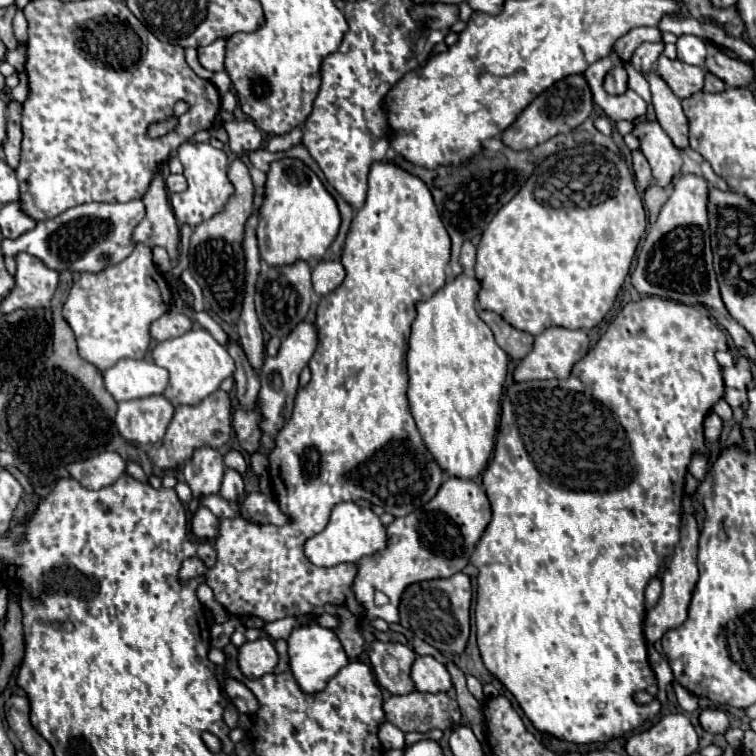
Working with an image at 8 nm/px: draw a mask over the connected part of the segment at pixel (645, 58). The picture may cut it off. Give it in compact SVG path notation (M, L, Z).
M643 42L643 44L635 50L635 54L633 54L633 58L631 58L633 68L647 76L647 74L651 72L651 68L653 68L655 60L663 54L663 48L665 48L663 42Z

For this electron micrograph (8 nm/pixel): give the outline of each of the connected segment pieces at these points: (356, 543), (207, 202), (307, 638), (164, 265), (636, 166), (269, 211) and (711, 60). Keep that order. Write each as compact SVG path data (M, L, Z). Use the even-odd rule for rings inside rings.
M339 502L331 510L329 524L319 534L311 536L305 542L305 556L315 566L337 566L341 562L357 562L361 556L375 554L383 550L387 544L385 528L379 522L379 516L373 514L369 508L361 508L353 502Z
M189 142L179 146L177 156L185 168L183 174L189 182L189 188L181 194L173 194L171 206L173 206L175 218L179 224L189 224L191 228L195 228L199 222L205 222L211 216L219 214L223 210L223 206L227 204L227 200L231 198L231 194L235 192L233 184L227 178L229 160L223 150L217 150L211 144L189 144Z
M307 624L307 626L295 628L291 632L287 644L289 644L291 672L295 674L301 690L307 692L307 694L323 690L323 686L327 684L327 678L335 676L339 672L339 668L343 668L349 662L337 634L333 630L329 630L329 628L319 626L319 624Z
M155 246L153 248L153 258L155 258L155 266L159 268L161 274L169 272L171 270L171 264L169 264L169 256L167 256L167 250L161 248L161 246Z
M633 150L631 158L633 158L633 172L635 172L635 178L637 178L637 184L639 184L641 190L645 190L651 184L649 162L645 160L645 156L639 150Z
M281 158L271 162L267 180L265 180L265 194L259 204L259 224L255 228L257 240L259 240L259 254L269 266L283 266L295 260L321 260L325 256L325 250L337 236L339 224L341 224L341 218L339 218L339 210L333 196L327 192L319 176L303 160Z
M717 52L715 56L707 56L705 66L709 72L719 76L727 86L751 86L751 84L755 84L753 66L749 66L743 60L729 58L723 52Z

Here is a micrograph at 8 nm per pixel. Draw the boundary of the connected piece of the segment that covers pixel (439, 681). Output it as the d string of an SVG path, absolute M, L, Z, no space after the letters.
M417 656L411 668L411 678L419 692L447 692L453 686L445 664L437 662L433 656Z

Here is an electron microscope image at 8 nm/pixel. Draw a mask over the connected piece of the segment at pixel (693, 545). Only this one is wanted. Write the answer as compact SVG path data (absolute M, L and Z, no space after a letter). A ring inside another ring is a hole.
M683 514L683 518L681 518L681 540L675 546L673 560L669 562L669 566L663 574L661 598L645 616L643 632L645 632L645 638L649 644L655 644L657 640L661 640L661 636L667 630L679 628L687 618L687 606L691 600L691 592L693 592L697 578L699 578L699 574L697 574L697 540L699 540L699 526L697 526L695 518L691 514Z

